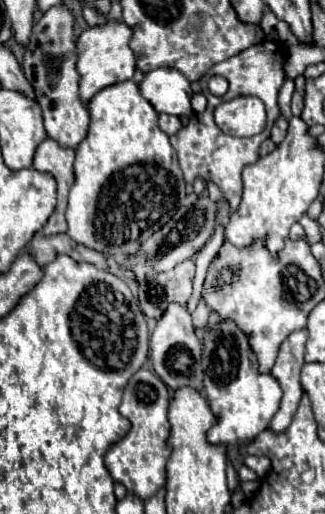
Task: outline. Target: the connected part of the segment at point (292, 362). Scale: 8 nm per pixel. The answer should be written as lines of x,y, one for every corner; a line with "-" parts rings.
296,330
292,332
280,346
276,362
272,366
272,376
280,382
280,388
284,392
280,410
270,422
270,428
274,432
284,432
298,408
300,396
302,396
302,384
300,384
300,368
304,366
304,344
308,340
308,330

